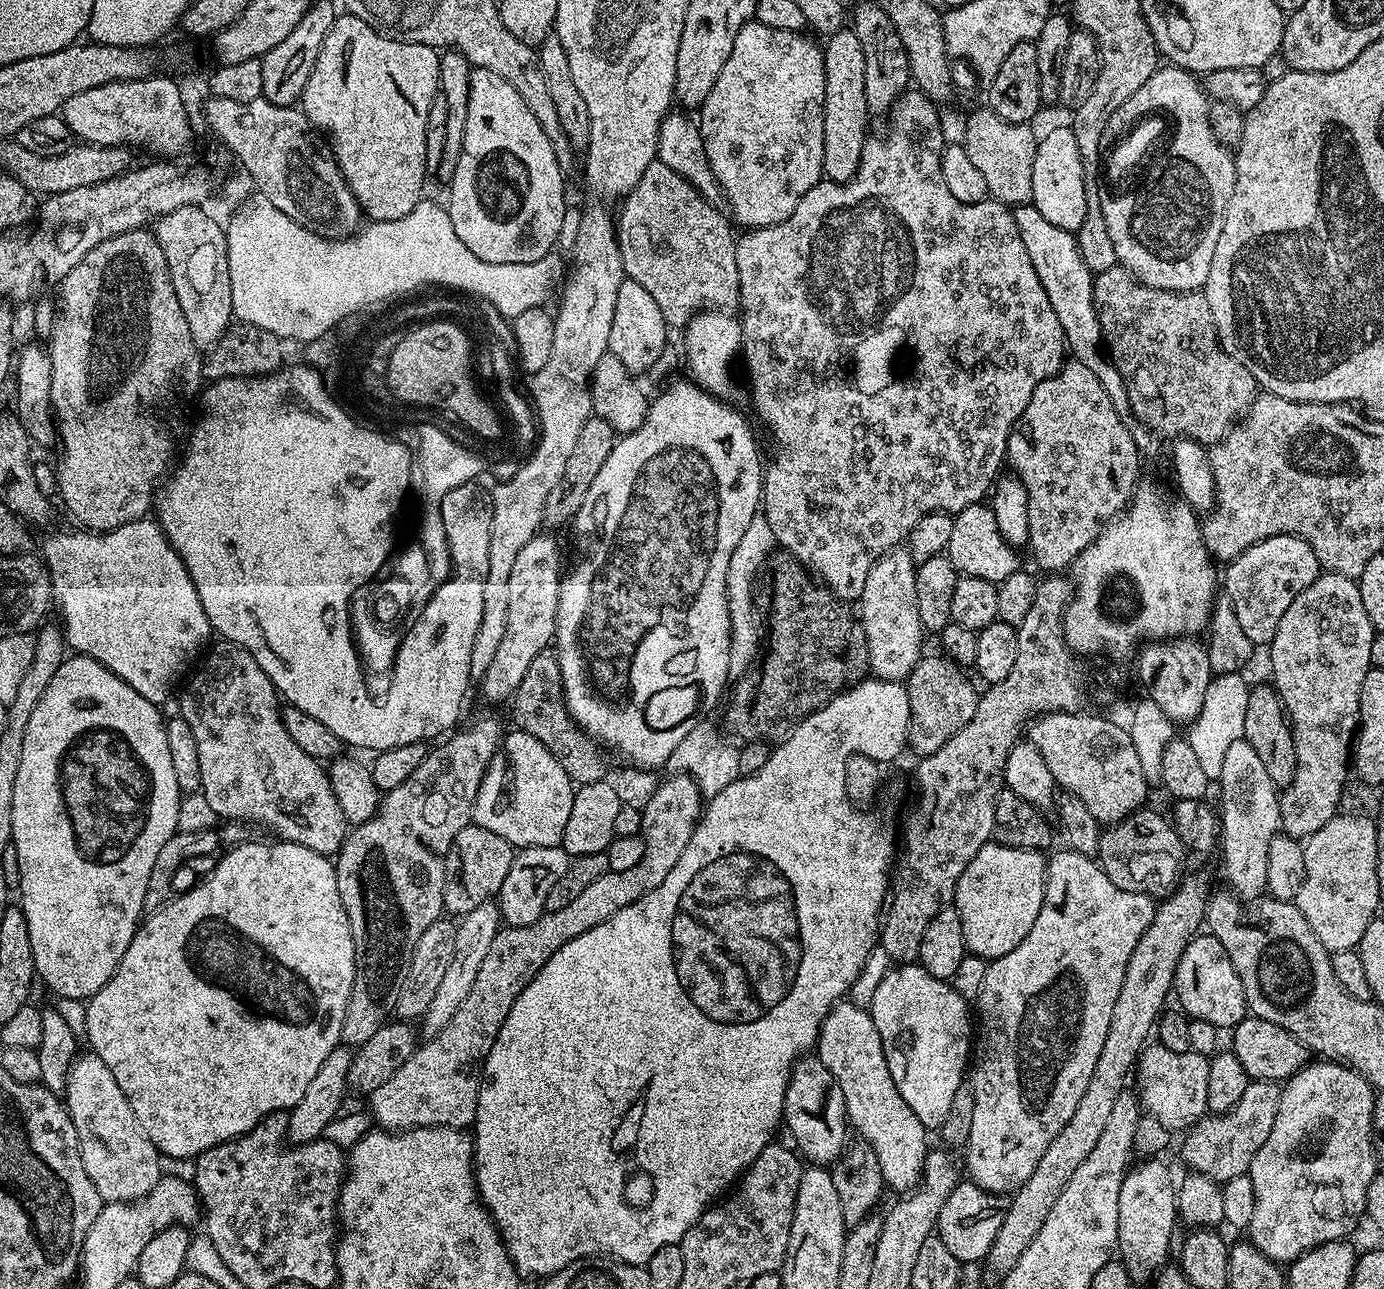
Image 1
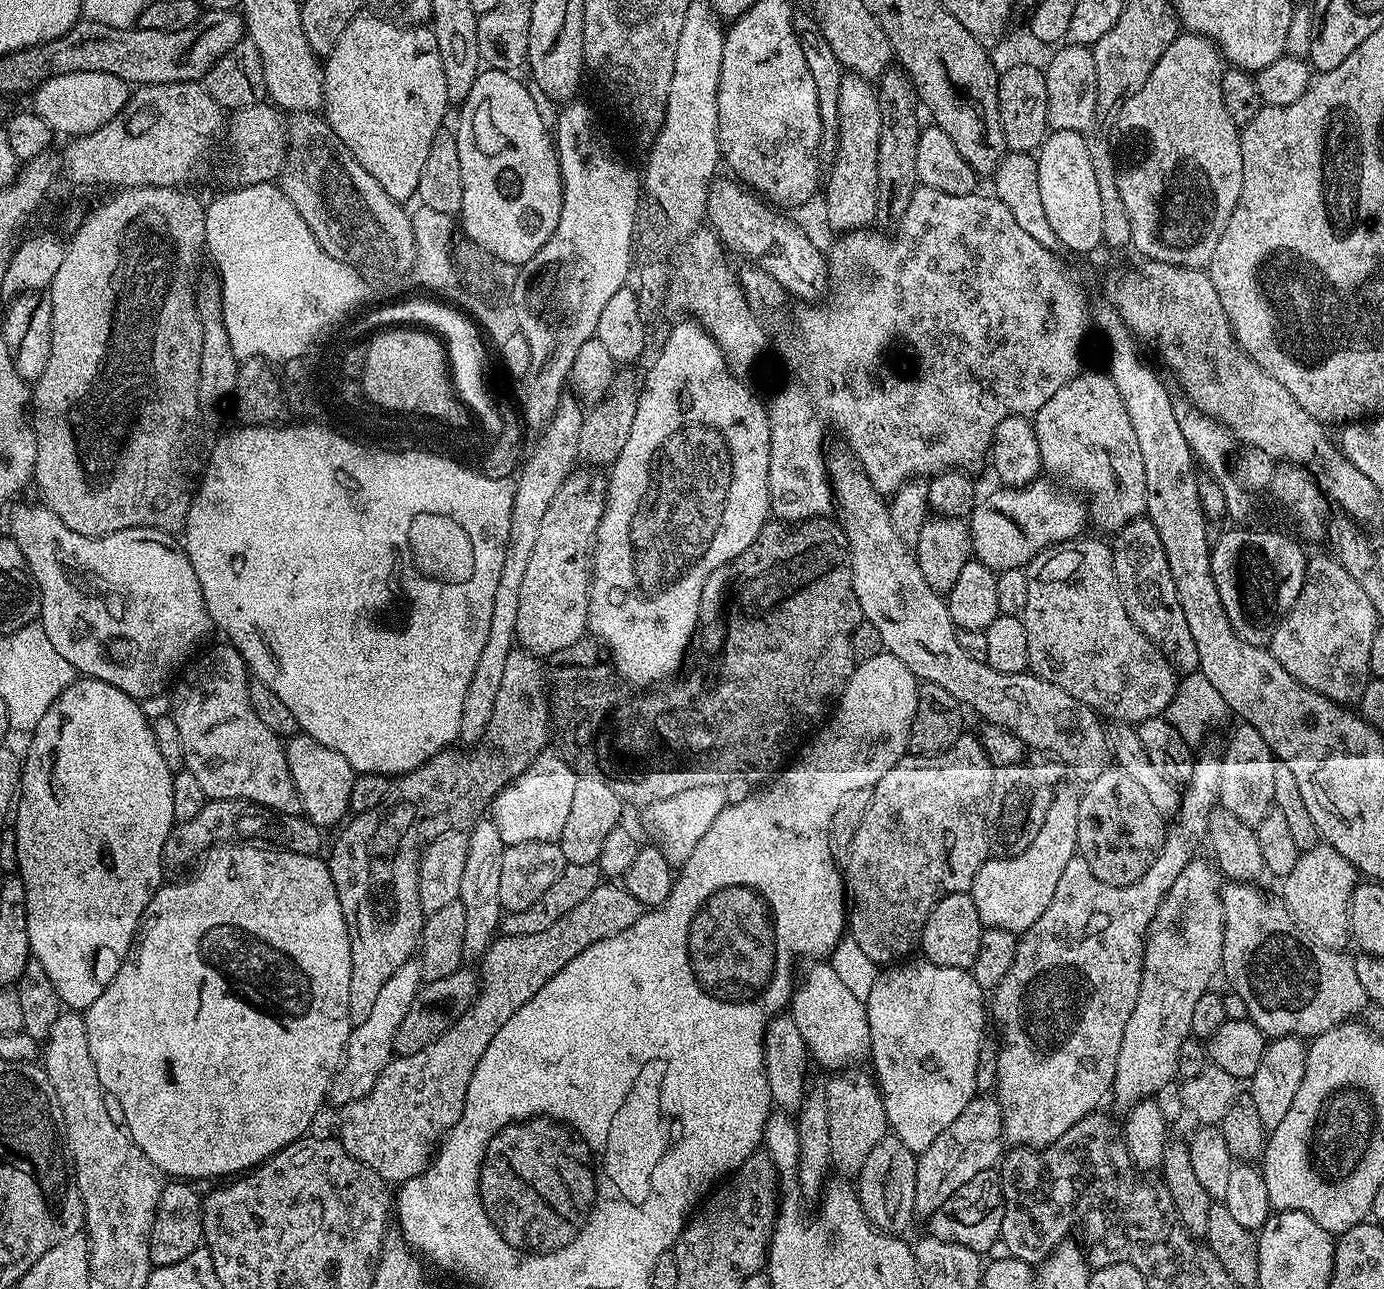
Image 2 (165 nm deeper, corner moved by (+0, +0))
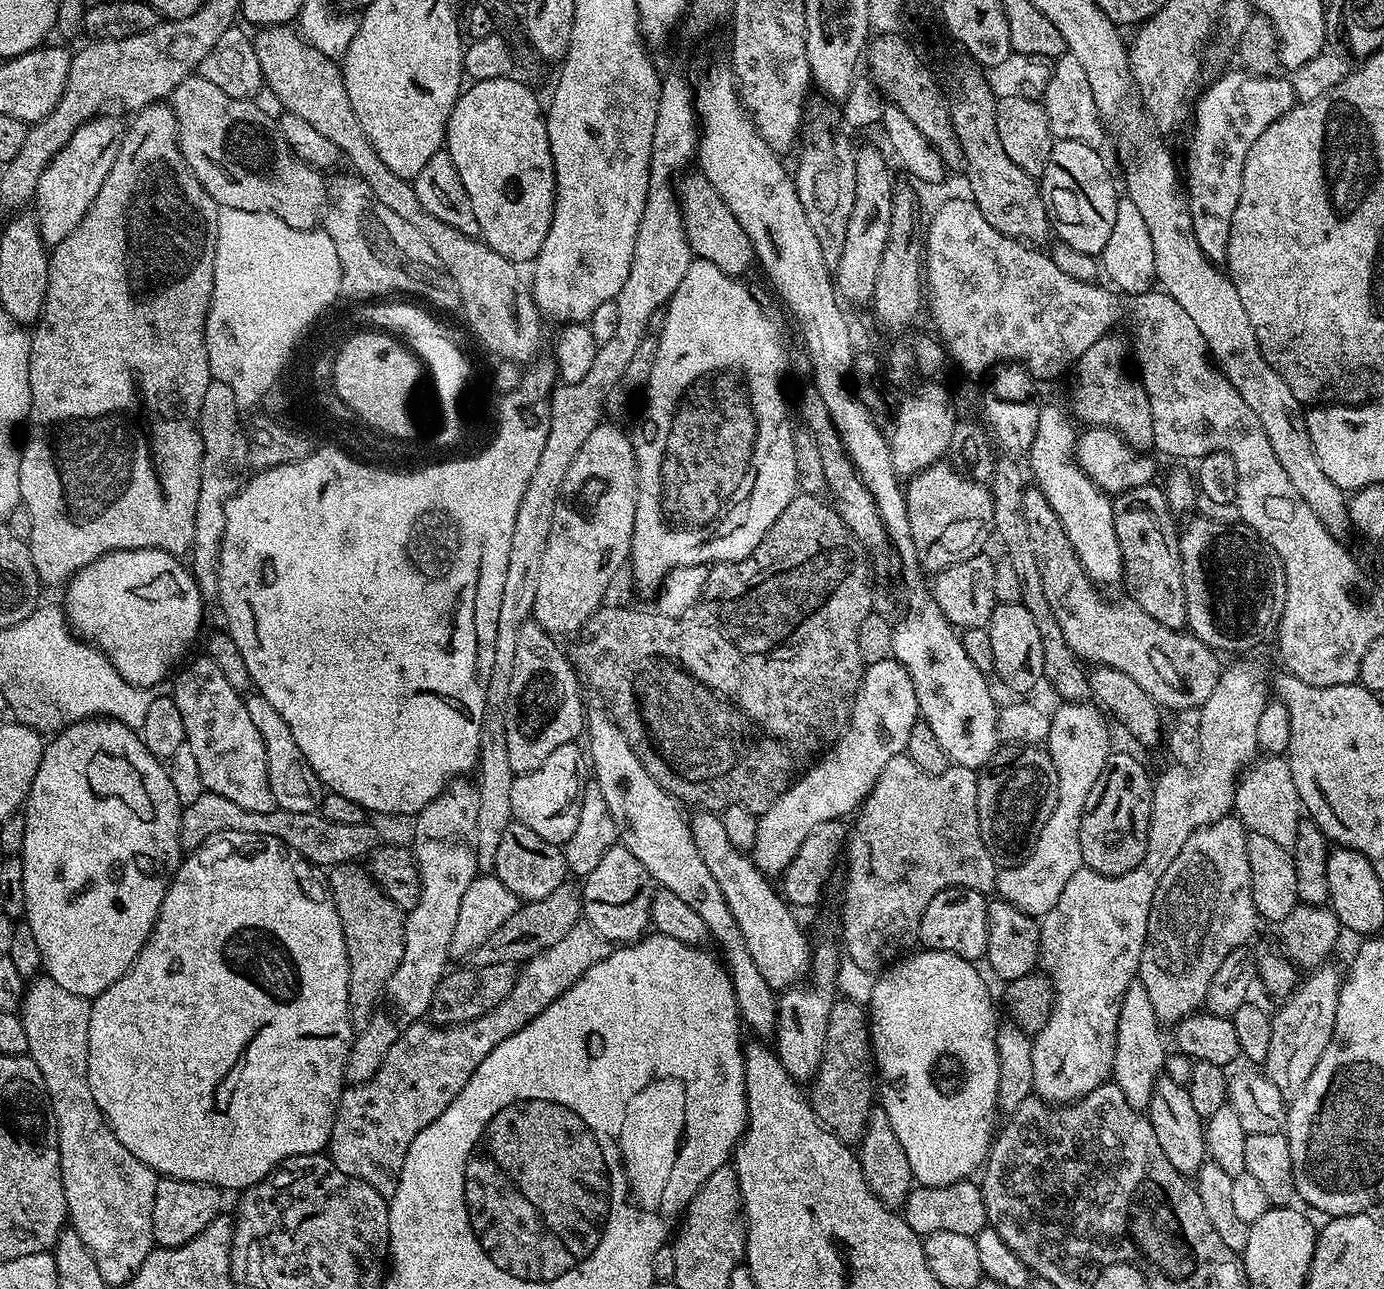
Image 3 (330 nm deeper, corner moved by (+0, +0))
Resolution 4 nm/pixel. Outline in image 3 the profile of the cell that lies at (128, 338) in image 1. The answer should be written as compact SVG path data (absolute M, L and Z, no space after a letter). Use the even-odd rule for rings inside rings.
M157 102L146 106L141 112L135 113L136 120L125 131L124 140L120 143L120 153L118 158L114 158L114 166L110 166L110 174L106 174L106 182L102 182L102 190L98 190L98 198L90 202L90 210L86 210L86 218L78 222L78 230L74 230L62 238L62 242L56 244L50 252L48 258L48 289L46 290L46 302L40 311L40 318L36 321L30 332L32 345L30 346L30 410L26 421L28 433L23 433L22 447L20 448L20 469L18 470L18 486L20 487L20 503L29 507L31 515L31 533L26 541L34 570L40 576L41 585L60 584L67 585L68 581L80 572L90 562L102 558L107 552L117 552L118 550L142 550L143 548L157 548L163 552L171 552L173 556L180 558L191 549L194 542L194 514L198 510L198 490L200 489L200 440L196 434L195 419L196 408L199 407L200 397L204 394L204 387L207 384L208 369L210 369L210 358L206 350L206 338L204 337L204 319L208 317L208 309L212 306L212 291L214 290L214 258L216 257L216 235L218 234L218 214L220 205L210 198L210 194L198 182L198 178L190 170L186 158L180 152L180 138L176 127L176 116L172 113L171 107L167 103Z

